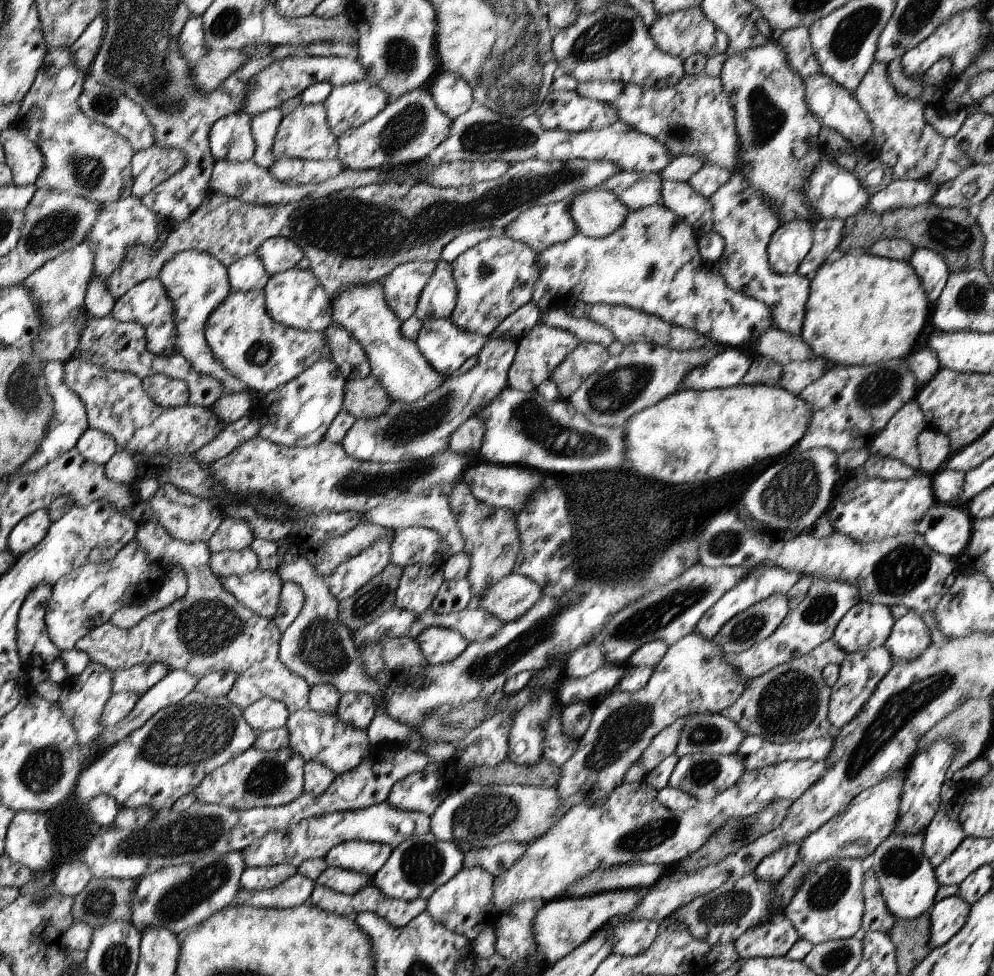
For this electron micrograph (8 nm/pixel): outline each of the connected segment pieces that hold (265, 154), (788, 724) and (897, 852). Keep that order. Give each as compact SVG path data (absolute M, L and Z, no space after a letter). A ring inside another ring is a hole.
M277 107L256 115L252 121L251 132L256 142L254 160L264 169L270 170L270 166L276 162L272 156L272 144L283 116L281 108Z
M826 640L805 656L780 664L763 676L750 680L742 696L720 714L747 734L774 743L814 740L819 736L832 736L835 741L840 729L834 728L828 721L831 688L824 682L822 672L828 664L839 666L846 656L846 652L834 644L834 640Z
M922 830L920 834L892 832L868 858L872 872L880 884L880 894L886 908L895 918L904 920L917 918L936 904L939 886L934 874L935 869L924 856L924 836L926 830Z

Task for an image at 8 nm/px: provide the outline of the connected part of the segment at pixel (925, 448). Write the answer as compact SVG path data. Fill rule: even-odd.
M929 425L917 439L920 470L932 476L943 468L944 462L952 454L948 436L940 430L933 429Z

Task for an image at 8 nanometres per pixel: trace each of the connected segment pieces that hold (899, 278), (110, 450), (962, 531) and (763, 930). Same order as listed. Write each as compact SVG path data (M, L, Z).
M839 253L833 259L829 259L815 274L814 278L810 279L810 294L806 300L806 312L804 312L804 322L802 322L802 332L800 336L812 353L816 357L826 358L832 364L843 366L864 366L883 363L884 361L906 359L912 352L915 351L914 345L920 333L926 328L926 322L931 317L933 310L932 303L928 302L928 296L920 284L920 278L916 275L914 268L909 262L900 260L888 259L880 256L873 256L865 253L863 255L852 255L850 253Z
M89 428L75 447L84 458L95 464L106 465L118 452L116 440L110 433Z
M935 501L916 524L916 532L924 536L926 545L939 554L956 558L967 549L974 520L964 506Z
M784 918L779 922L766 922L746 930L734 942L734 948L740 959L784 957L798 940L792 922Z

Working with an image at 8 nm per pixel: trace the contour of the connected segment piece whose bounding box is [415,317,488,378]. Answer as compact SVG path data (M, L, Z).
M442 318L432 321L425 321L422 329L420 330L418 339L415 344L418 346L424 359L444 378L456 375L460 366L471 358L472 356L478 357L482 346L486 344L488 337L482 336L476 332L466 332L464 328L458 328L450 318Z

